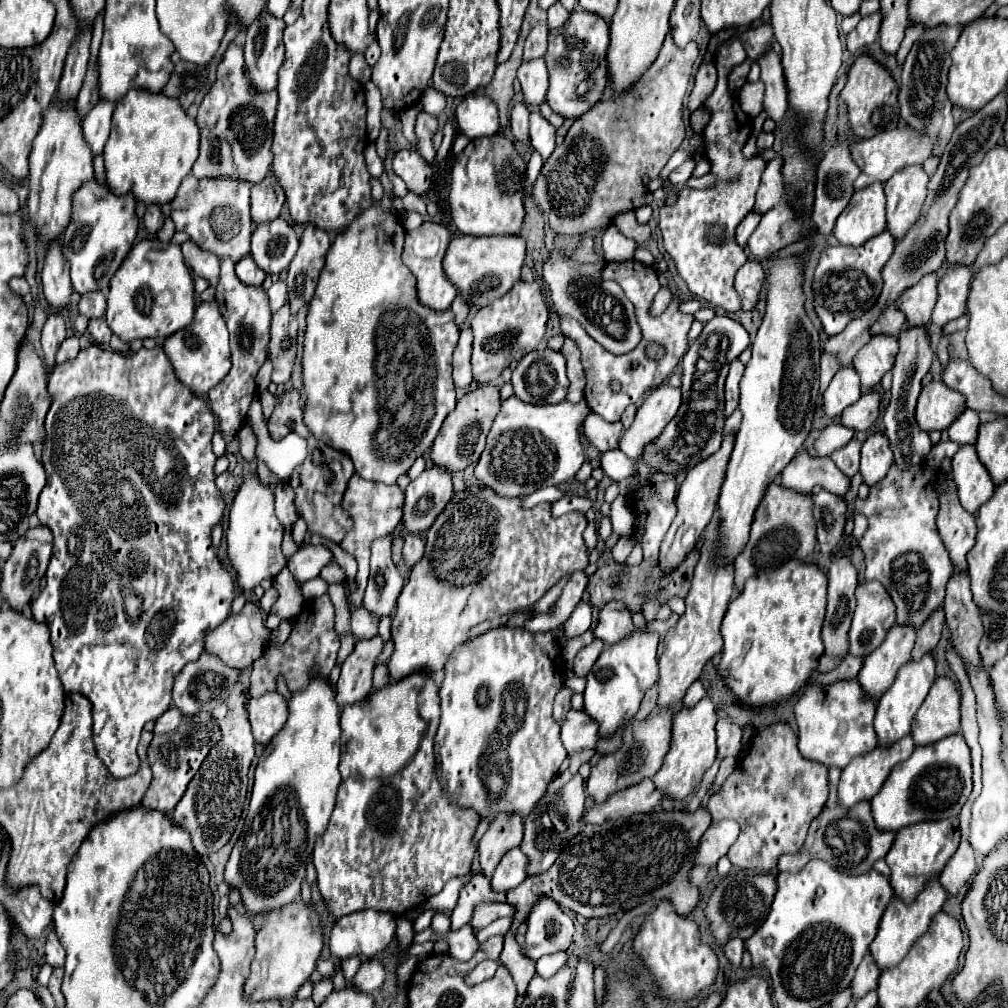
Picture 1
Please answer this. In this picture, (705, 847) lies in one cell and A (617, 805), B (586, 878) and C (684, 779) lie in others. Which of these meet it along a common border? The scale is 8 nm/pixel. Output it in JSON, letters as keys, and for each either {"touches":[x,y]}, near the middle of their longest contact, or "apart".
{"A":"apart","B":{"touches":[698,844]},"C":"apart"}

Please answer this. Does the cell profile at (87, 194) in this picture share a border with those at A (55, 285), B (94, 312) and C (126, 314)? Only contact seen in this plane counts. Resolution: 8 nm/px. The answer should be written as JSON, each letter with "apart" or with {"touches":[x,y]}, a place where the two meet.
{"A":{"touches":[68,264]},"B":{"touches":[95,290]},"C":{"touches":[118,268]}}

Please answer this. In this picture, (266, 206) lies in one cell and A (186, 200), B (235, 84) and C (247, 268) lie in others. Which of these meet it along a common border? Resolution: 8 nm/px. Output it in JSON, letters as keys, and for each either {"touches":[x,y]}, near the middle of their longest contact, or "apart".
{"A":{"touches":[249,206]},"B":{"touches":[261,180]},"C":"apart"}

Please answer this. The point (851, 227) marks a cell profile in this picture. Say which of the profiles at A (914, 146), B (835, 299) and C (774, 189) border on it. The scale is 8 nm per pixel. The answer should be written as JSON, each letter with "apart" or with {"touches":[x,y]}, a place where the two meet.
{"A":{"touches":[870,184]},"B":{"touches":[864,243]},"C":"apart"}

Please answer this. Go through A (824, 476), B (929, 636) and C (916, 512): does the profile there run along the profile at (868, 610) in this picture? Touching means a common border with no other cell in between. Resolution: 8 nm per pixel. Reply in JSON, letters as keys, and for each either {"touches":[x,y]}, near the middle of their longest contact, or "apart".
{"A":"apart","B":"apart","C":{"touches":[888,594]}}

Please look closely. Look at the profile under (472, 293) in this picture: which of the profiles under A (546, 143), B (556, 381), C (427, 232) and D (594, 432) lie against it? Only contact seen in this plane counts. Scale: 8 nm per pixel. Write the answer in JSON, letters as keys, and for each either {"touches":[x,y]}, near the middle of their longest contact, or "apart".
{"A":"apart","B":"apart","C":{"touches":[443,268]},"D":"apart"}

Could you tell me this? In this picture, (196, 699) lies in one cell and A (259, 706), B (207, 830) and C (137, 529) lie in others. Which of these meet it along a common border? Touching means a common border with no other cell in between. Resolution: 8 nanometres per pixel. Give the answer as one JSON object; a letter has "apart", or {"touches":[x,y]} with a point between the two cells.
{"A":"apart","B":{"touches":[230,691]},"C":{"touches":[179,672]}}

